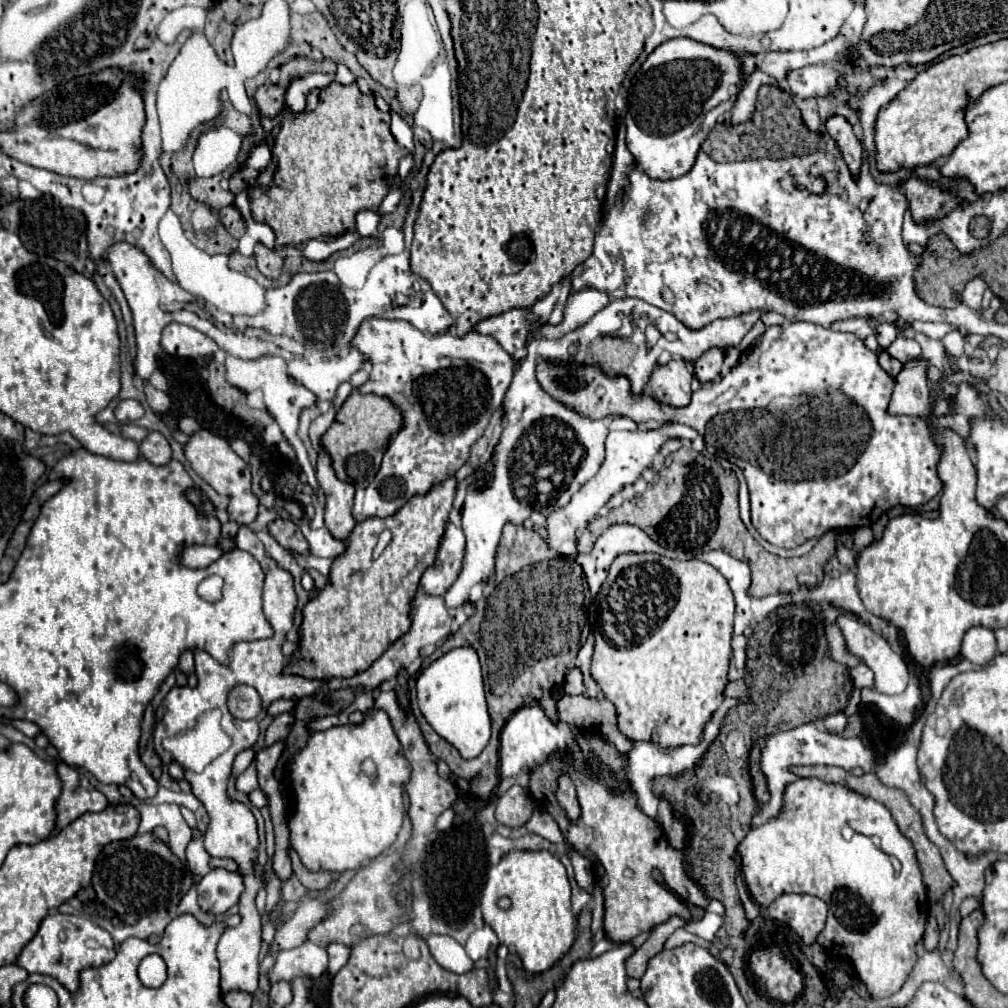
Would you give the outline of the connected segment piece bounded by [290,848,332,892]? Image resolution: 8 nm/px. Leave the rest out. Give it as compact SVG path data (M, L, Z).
M290 848L290 858L292 858L292 870L294 870L294 876L310 890L310 892L318 892L318 890L324 890L328 888L332 876L328 872L310 872L302 866L298 854Z

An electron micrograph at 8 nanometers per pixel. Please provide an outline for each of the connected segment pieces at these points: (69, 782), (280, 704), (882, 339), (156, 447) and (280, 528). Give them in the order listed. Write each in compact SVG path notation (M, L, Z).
M58 762L56 764L58 776L62 780L62 792L56 802L56 828L54 832L60 832L68 824L72 824L76 818L80 818L86 812L104 810L108 806L108 800L102 792L98 792L84 774L80 774L76 768Z
M280 698L280 700L276 700L276 702L270 704L268 712L270 712L272 716L278 716L278 714L282 714L282 712L292 712L292 710L296 708L296 702L298 702L296 698L290 698L290 700Z
M878 324L876 326L876 338L878 338L878 344L882 350L888 348L896 336L898 336L898 328L894 324Z
M148 432L148 436L138 444L140 456L154 466L166 466L172 460L172 448L160 432Z
M274 520L268 524L268 532L288 550L294 550L296 554L306 554L308 552L308 542L304 540L300 528L292 520Z

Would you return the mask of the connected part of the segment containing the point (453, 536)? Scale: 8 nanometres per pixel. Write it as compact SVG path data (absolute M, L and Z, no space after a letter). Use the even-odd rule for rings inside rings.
M448 522L440 538L440 546L436 550L436 560L424 570L420 578L420 588L428 596L444 596L444 592L450 588L454 576L458 576L458 568L462 566L464 544L466 540L462 528Z

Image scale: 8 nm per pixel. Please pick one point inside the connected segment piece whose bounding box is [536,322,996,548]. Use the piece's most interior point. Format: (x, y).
(803, 414)

